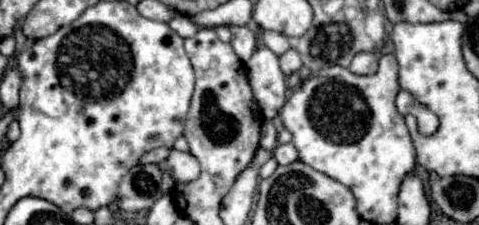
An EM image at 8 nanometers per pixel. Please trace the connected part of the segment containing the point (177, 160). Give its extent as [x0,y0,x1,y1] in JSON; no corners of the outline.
[165,150,201,184]

